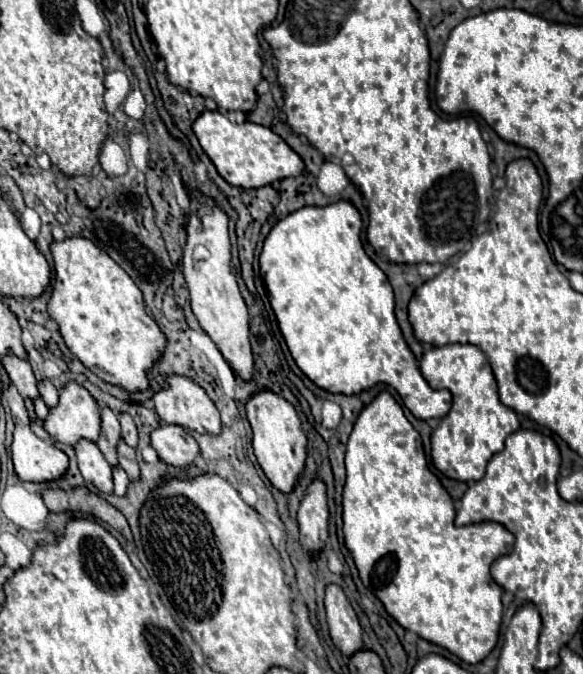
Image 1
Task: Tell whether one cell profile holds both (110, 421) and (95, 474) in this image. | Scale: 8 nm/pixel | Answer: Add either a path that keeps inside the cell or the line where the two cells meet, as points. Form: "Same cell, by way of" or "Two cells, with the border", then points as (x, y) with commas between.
Two cells, with the border (97, 444), (97, 447), (101, 450), (101, 453), (103, 453), (103, 455), (105, 456), (107, 463), (109, 463), (109, 465), (112, 465), (112, 468)

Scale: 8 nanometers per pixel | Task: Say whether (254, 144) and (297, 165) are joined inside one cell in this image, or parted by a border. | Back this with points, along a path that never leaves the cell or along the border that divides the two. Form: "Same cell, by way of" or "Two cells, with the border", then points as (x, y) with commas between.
Same cell, by way of (277, 163)

